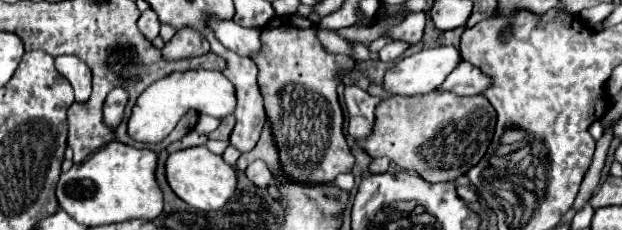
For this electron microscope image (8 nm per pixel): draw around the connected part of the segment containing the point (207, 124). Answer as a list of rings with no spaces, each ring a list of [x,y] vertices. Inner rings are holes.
[[[200,115],[200,119],[198,119],[198,123],[196,123],[196,131],[198,133],[204,133],[204,135],[208,135],[208,133],[212,133],[218,125],[222,123],[222,119],[218,119],[218,117],[208,117],[208,115]]]

